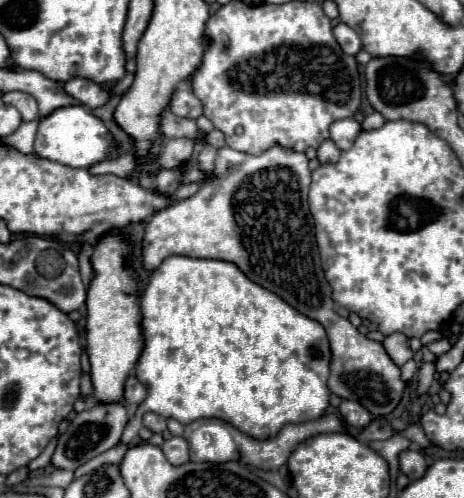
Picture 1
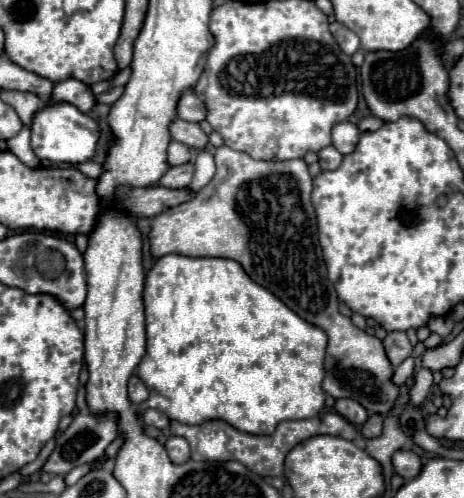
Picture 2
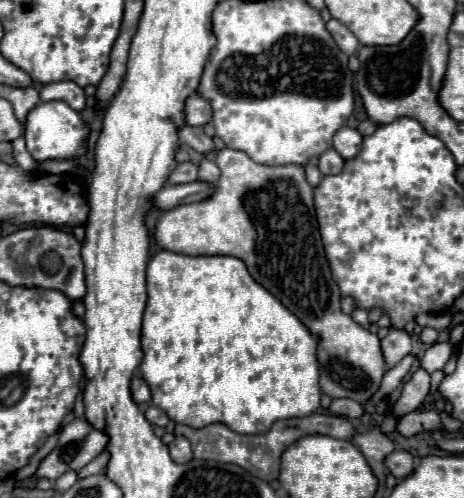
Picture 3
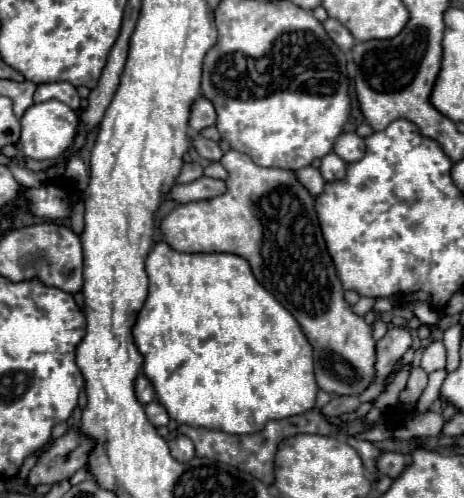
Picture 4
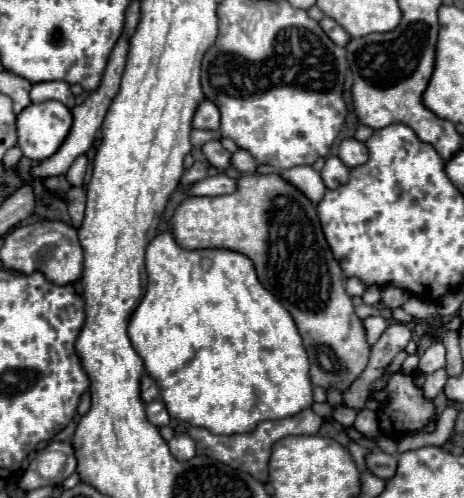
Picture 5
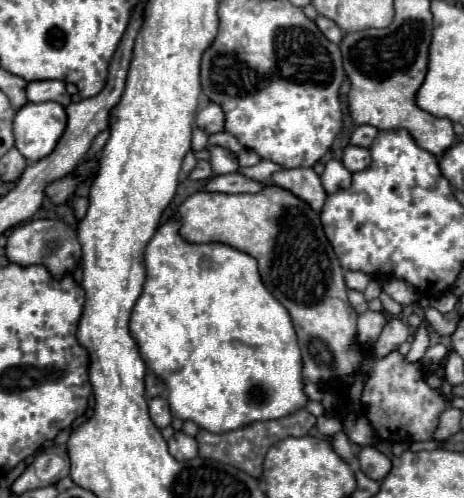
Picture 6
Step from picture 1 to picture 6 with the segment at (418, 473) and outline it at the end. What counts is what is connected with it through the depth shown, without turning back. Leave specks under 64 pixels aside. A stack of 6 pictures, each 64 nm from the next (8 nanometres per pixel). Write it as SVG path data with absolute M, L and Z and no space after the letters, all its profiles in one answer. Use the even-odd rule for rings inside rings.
M372 446L360 450L358 458L360 458L362 472L366 472L372 480L384 480L392 470L392 460Z

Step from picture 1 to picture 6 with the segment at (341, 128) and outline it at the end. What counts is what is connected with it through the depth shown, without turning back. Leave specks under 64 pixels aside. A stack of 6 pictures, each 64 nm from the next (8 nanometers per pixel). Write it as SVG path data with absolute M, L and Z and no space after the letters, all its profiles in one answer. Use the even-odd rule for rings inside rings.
M346 146L344 148L344 154L342 154L342 164L350 172L360 172L360 170L368 168L370 166L370 152L368 152L368 148Z

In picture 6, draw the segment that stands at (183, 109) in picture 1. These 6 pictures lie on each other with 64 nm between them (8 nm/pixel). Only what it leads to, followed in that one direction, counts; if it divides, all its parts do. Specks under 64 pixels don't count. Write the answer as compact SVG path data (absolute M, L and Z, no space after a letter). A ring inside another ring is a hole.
M208 104L206 108L202 108L196 116L196 126L200 130L204 130L206 134L216 134L224 130L224 112L218 104Z

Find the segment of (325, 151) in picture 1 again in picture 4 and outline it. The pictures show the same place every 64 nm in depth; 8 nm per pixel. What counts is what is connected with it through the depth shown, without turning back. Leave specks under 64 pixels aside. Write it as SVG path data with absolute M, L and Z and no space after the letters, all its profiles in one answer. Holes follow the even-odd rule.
M334 152L326 154L322 158L322 166L320 166L320 172L324 176L324 180L332 182L332 180L342 180L344 174L346 174L346 162L340 160Z

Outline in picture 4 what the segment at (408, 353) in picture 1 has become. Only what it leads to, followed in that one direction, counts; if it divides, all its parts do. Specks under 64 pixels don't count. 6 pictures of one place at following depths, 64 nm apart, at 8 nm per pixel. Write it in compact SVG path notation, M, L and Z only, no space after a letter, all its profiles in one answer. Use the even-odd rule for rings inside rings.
M390 328L376 344L376 378L384 378L392 372L396 362L412 346L412 336L406 328Z

